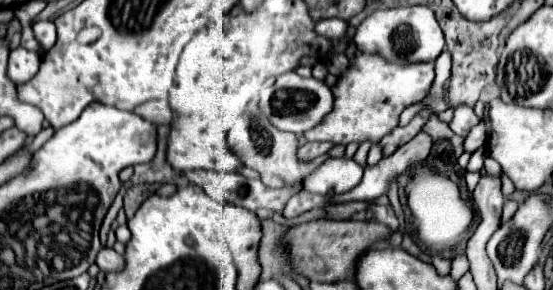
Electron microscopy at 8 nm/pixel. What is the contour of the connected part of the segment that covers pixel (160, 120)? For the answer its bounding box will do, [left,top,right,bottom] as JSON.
[132,100,172,124]

